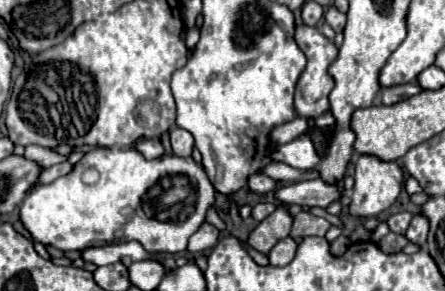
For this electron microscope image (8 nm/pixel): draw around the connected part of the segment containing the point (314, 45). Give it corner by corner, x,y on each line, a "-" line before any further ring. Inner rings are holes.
296,26
296,44
300,46
300,50
306,54
308,58
308,64
306,64
306,70
304,74
300,76
298,84
296,84
296,96
294,96
294,108
296,108
296,114
298,116
304,116
304,118
312,118
316,120
318,116
322,116
324,112
328,112
328,94
330,90
334,88
334,80
328,72
330,64
336,60
338,56
338,48
334,46
334,42
330,42
324,34
320,34
316,28
312,26

